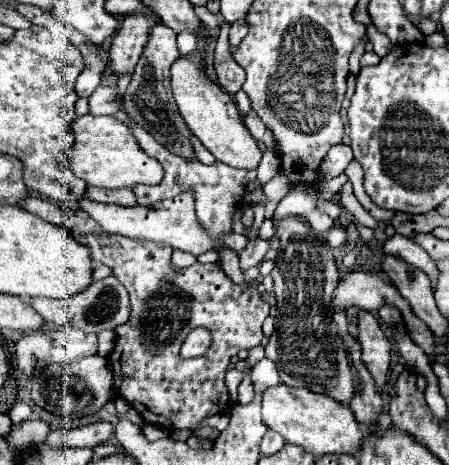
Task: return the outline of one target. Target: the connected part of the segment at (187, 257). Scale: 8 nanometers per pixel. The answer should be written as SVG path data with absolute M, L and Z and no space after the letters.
M173 250L173 256L171 256L171 266L173 266L175 270L181 270L181 268L185 268L185 266L191 266L195 260L197 260L197 258L193 258L193 256L191 256L191 254L187 254L187 252Z

